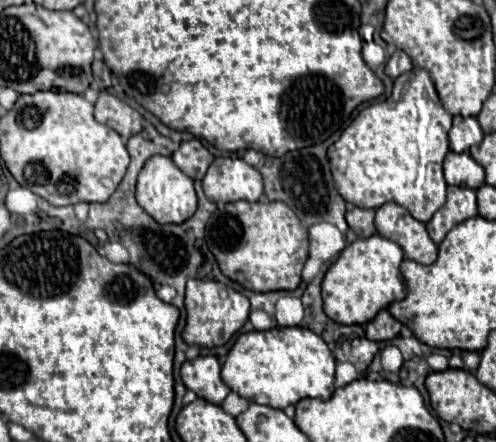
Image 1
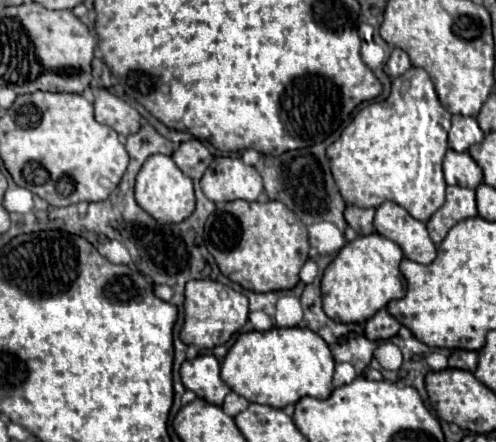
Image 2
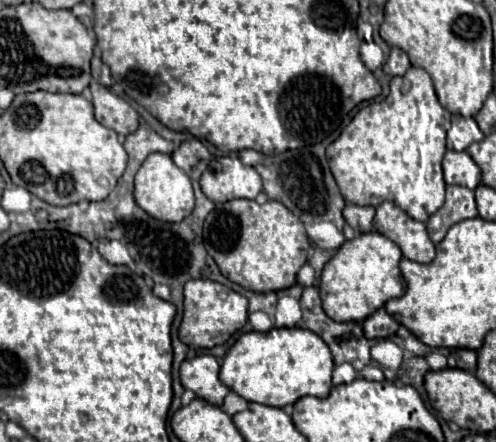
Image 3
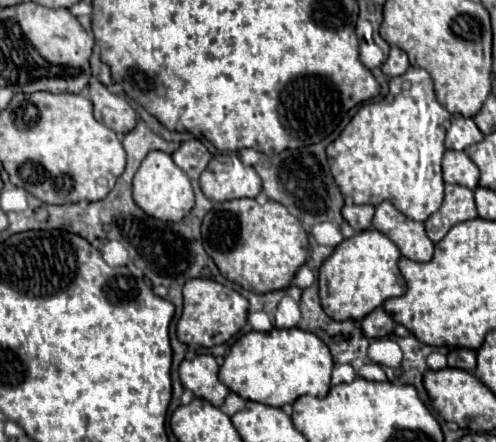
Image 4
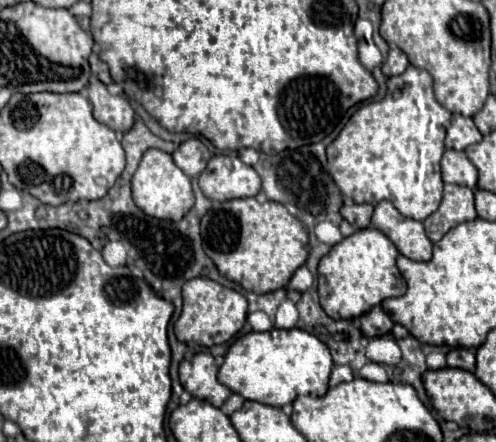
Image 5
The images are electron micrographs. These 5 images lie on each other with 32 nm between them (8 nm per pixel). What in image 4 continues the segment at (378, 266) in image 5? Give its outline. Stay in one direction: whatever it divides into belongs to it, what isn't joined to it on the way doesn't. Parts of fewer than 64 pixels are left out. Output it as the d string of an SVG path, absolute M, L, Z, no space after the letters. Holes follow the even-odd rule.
M374 228L342 240L320 266L318 288L324 312L332 320L362 320L372 308L382 306L384 300L402 296L406 284L398 270L398 258L400 250L396 244Z

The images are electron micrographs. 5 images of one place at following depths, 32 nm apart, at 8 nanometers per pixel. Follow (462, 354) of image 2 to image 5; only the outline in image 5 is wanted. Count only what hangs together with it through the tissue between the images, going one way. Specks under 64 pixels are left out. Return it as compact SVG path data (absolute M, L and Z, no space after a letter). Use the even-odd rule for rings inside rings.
M452 348L446 358L448 358L448 366L474 372L476 358L474 358L474 354L472 354L468 348Z

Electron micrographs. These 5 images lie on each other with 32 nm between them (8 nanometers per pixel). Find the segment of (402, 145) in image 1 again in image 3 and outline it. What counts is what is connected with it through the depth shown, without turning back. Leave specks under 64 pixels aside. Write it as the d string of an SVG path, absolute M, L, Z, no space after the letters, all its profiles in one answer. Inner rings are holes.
M408 68L404 76L392 78L390 94L382 102L360 108L340 138L326 148L340 194L358 206L390 200L410 218L426 222L444 204L442 158L448 128L450 112L440 106L432 78L422 68Z

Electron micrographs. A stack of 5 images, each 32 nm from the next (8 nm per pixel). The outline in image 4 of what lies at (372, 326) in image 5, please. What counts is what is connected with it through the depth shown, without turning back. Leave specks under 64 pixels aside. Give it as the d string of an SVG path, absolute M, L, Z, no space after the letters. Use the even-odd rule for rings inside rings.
M374 308L368 316L362 318L362 332L370 340L390 336L394 328L396 328L396 322L384 312L384 308Z

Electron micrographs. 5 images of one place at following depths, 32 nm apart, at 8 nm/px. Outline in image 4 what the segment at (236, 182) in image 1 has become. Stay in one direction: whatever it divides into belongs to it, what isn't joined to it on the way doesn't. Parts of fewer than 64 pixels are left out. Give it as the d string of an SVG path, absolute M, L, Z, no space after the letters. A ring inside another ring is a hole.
M218 154L202 172L200 188L206 198L226 202L234 198L256 198L262 190L262 180L256 170L242 164L236 154Z

